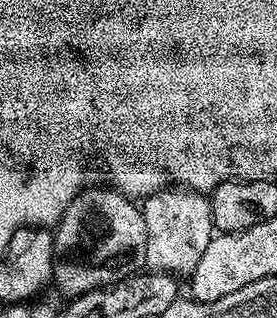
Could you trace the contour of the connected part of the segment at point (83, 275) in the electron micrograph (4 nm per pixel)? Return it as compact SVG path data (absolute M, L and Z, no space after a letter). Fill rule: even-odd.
M106 184L98 185L80 190L53 230L56 251L67 250L63 262L61 258L52 265L53 286L71 300L130 277L146 260L142 209L121 191Z

